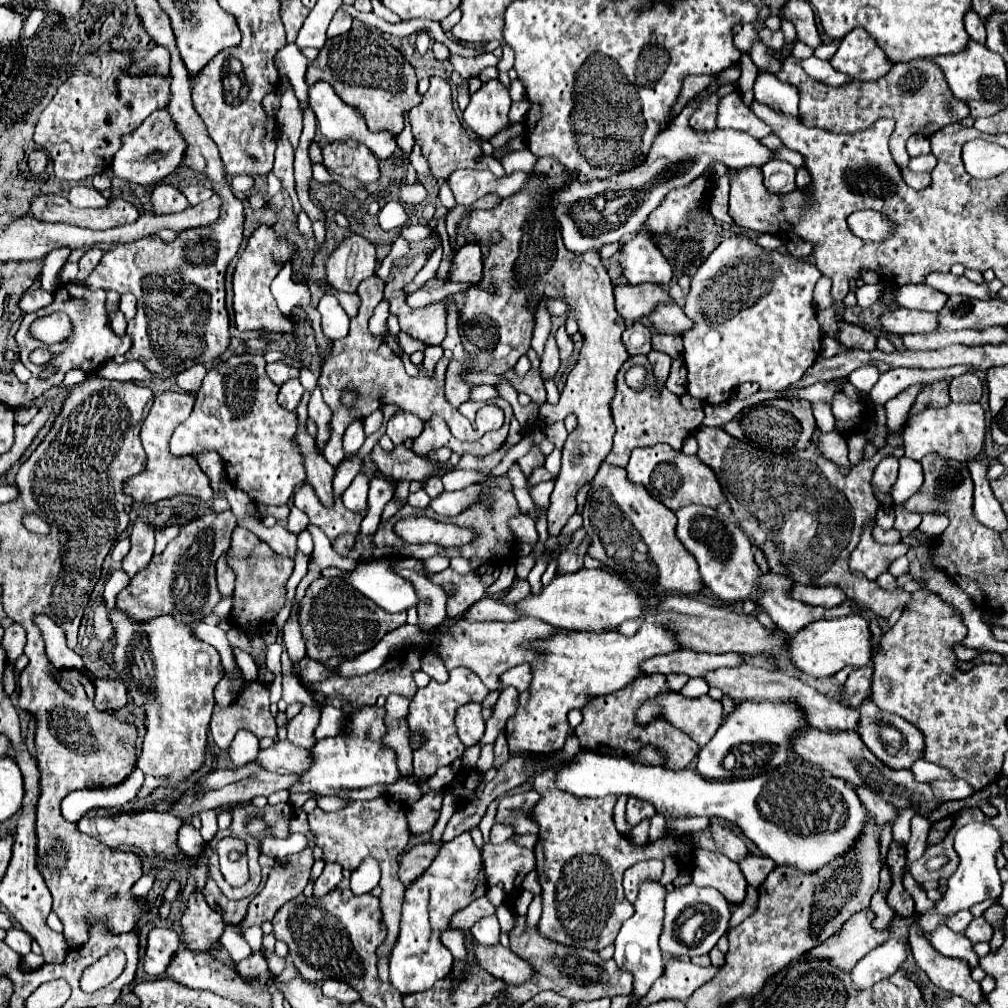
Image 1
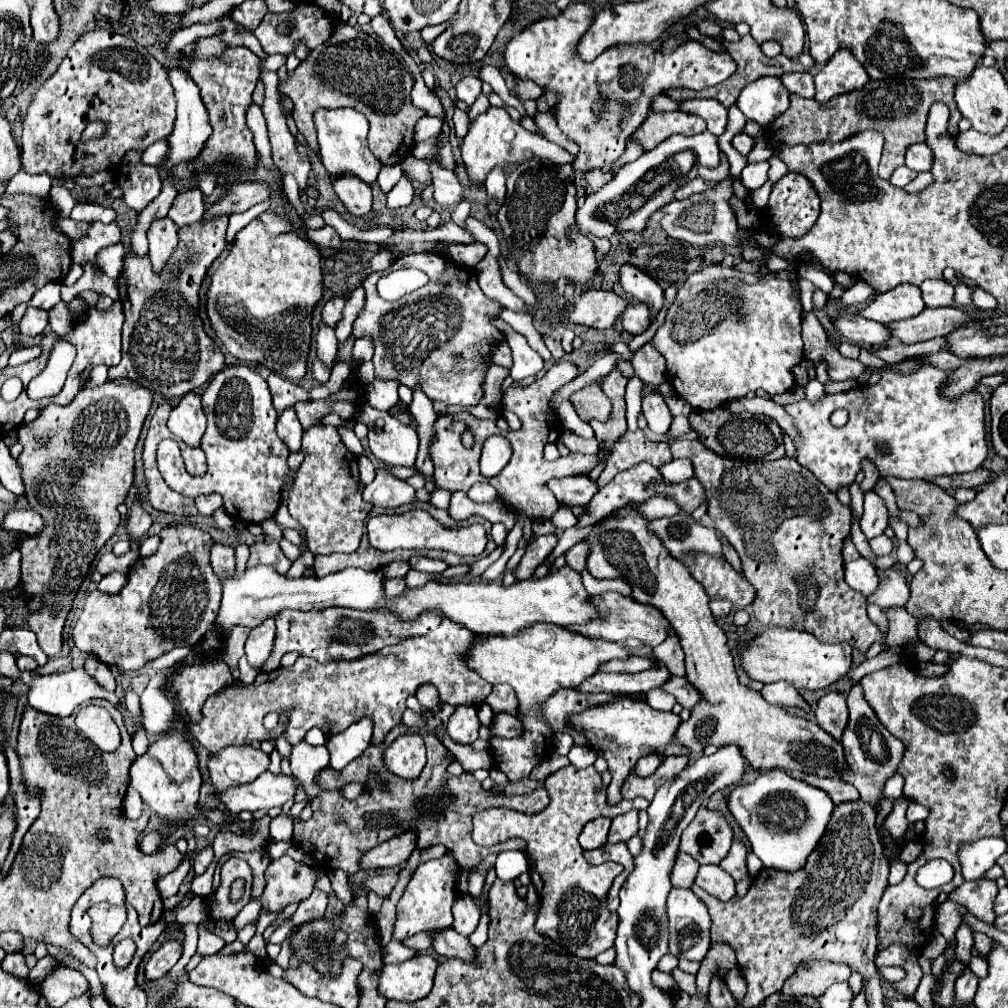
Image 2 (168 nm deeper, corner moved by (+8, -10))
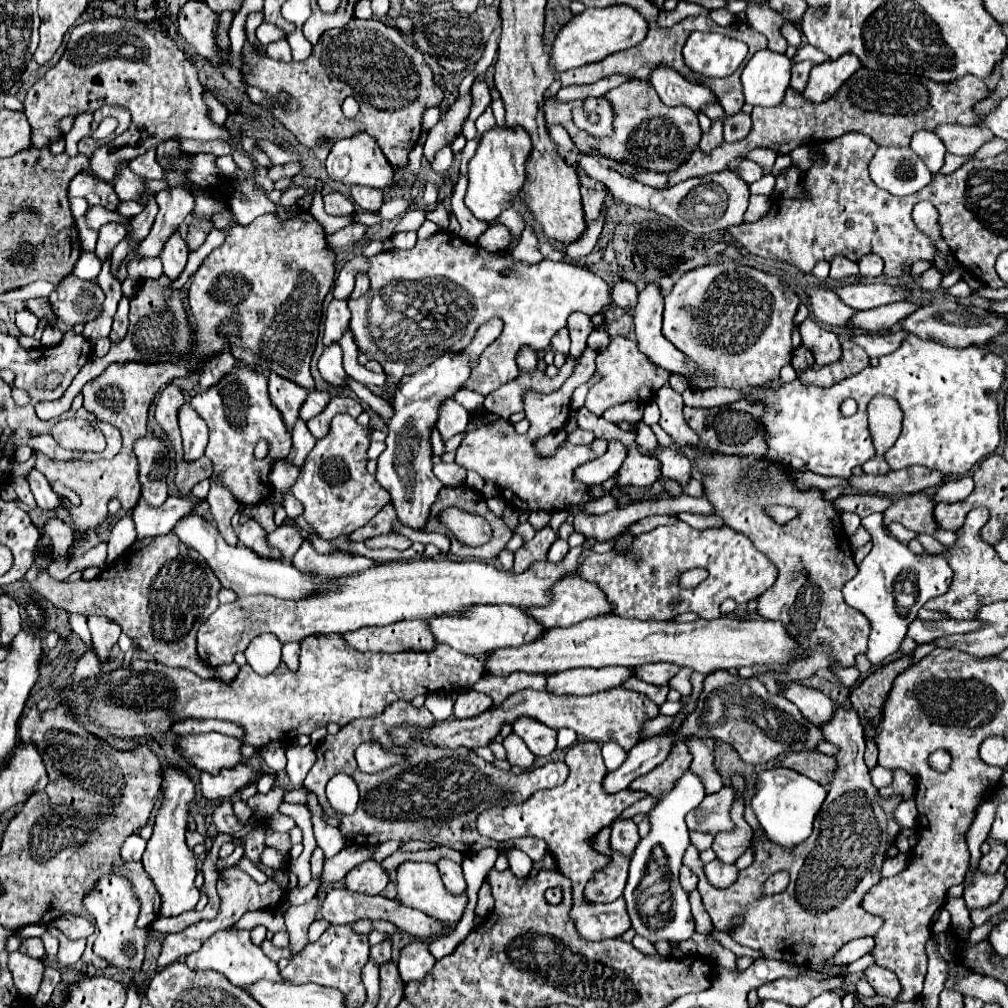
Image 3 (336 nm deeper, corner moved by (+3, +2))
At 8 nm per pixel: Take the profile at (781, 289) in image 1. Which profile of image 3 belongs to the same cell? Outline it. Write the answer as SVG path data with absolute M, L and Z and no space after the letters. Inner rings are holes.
M735 261L709 263L683 273L669 295L665 295L663 311L663 335L685 357L697 365L697 377L691 385L697 389L709 389L713 385L747 389L765 385L765 381L779 381L779 371L789 365L793 355L791 335L795 331L795 315L799 309L799 295L785 285L777 275L763 273L749 265Z

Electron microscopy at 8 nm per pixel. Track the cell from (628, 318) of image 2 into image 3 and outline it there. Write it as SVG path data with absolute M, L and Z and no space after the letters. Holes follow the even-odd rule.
M621 281L621 283L613 285L613 289L611 289L611 299L615 301L617 307L621 307L625 311L635 309L637 297L639 297L639 289L635 287L635 283L629 283L629 281Z

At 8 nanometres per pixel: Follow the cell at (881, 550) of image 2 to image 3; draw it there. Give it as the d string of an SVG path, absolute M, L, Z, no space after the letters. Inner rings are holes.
M845 512L841 514L843 531L850 537L855 534L858 527L861 525L861 518L852 512Z

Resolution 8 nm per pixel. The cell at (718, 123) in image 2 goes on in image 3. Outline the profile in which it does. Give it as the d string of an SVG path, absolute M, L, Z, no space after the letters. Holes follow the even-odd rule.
M655 67L651 75L651 85L659 93L661 101L669 107L687 105L693 111L701 113L705 107L719 103L717 95L699 83L689 83L685 77L681 77L677 71L669 67Z

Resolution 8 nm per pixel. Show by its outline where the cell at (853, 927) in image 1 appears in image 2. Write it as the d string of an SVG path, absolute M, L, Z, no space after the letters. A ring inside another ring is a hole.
M820 961L820 965L812 965L812 969L800 969L796 977L788 977L782 987L782 993L788 997L820 997L834 983L844 983L850 979L848 965L828 965L828 961Z

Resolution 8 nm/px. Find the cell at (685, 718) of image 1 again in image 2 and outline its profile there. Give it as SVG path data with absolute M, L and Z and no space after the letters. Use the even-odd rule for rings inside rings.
M616 699L582 713L570 715L568 725L580 733L584 733L588 745L608 761L608 769L612 773L612 783L608 785L608 801L618 803L622 799L620 787L626 781L628 773L636 765L636 761L652 751L664 755L688 755L688 749L680 745L672 745L672 733L676 733L676 725L680 725L680 717L672 711L656 711L646 701L632 699Z

